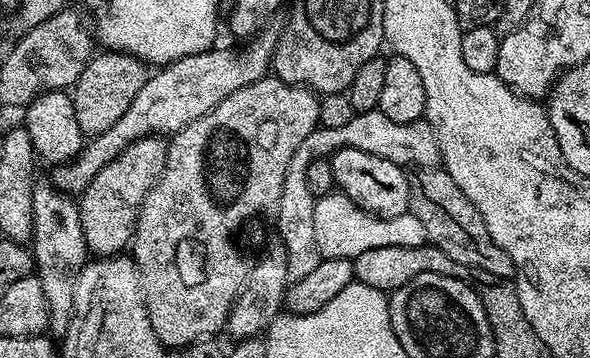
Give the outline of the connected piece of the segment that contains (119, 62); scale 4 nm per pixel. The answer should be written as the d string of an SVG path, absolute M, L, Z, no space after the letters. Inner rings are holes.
M100 52L86 64L82 76L78 76L76 85L70 93L74 104L74 116L78 116L78 128L86 136L95 136L106 132L118 120L122 120L122 112L130 108L134 96L138 96L138 88L150 77L150 70L145 63L123 52Z

